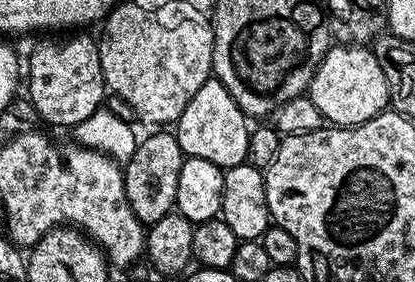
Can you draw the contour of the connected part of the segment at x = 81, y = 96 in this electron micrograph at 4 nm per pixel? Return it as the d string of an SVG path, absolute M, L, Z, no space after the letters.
M75 31L64 41L43 41L31 53L31 58L25 61L25 93L31 96L31 105L39 112L43 121L51 125L68 125L74 127L80 125L93 111L101 108L105 101L105 86L103 84L103 72L101 71L101 55L99 43L94 36L86 37L86 32Z

